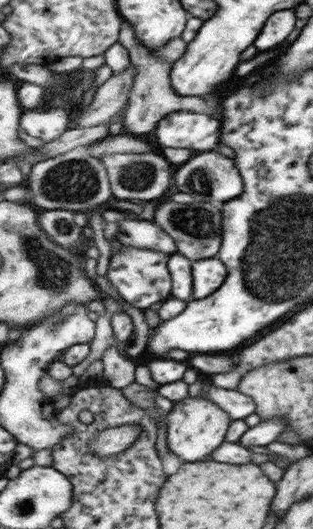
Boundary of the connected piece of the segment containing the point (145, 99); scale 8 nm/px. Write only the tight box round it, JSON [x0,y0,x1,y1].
[117,19,222,138]

